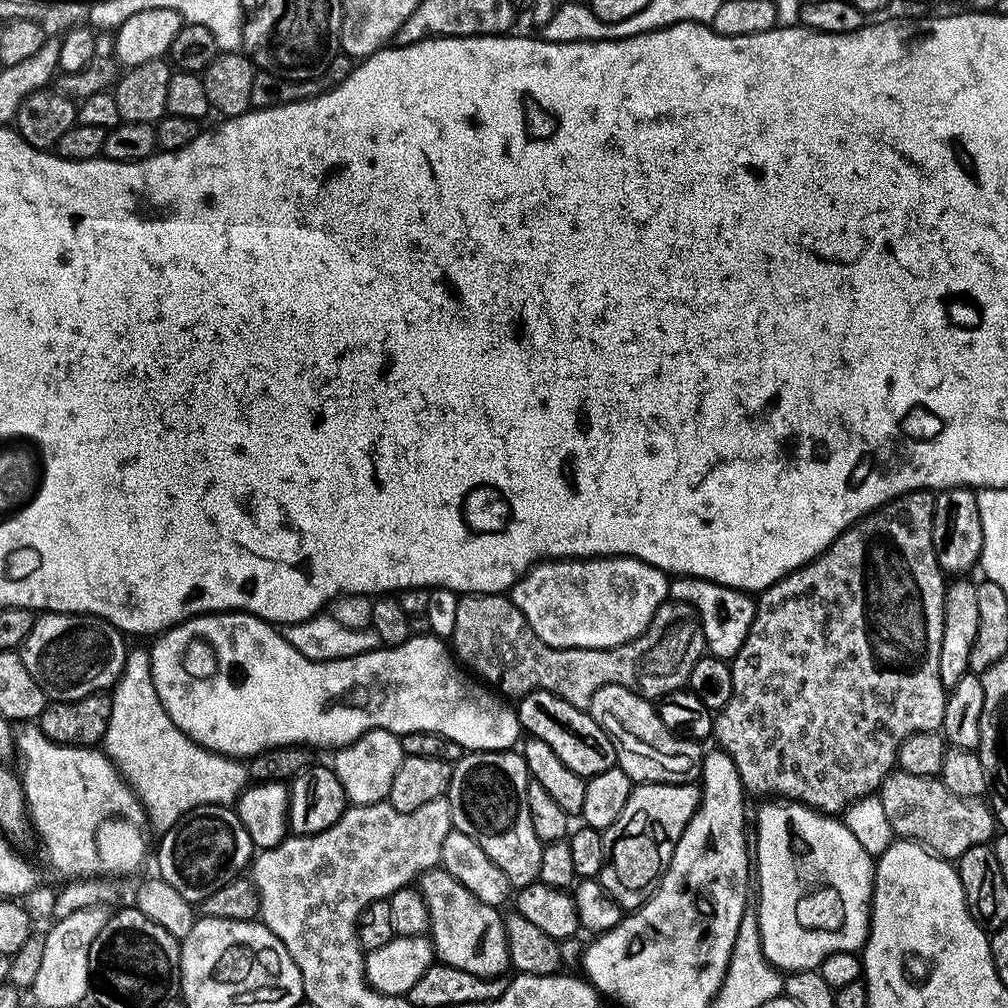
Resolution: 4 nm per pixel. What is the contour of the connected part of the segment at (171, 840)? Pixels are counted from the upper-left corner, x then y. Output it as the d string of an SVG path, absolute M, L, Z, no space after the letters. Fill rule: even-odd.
M199 804L159 839L160 849L154 852L154 860L156 856L156 864L160 867L159 879L170 882L170 886L193 906L237 879L254 856L254 845L250 834L246 834L246 826L242 826L231 807L222 804Z

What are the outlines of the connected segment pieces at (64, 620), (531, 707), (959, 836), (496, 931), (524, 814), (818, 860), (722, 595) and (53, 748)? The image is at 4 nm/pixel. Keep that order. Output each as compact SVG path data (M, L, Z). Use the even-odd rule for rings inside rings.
M45 612L37 615L32 621L32 629L18 651L26 670L30 670L30 678L40 684L49 701L81 700L93 696L95 692L111 689L124 674L124 664L128 661L129 645L124 645L125 637L119 628L87 614L71 612Z
M531 692L519 697L515 710L521 729L528 736L542 738L542 742L546 742L546 746L550 746L550 750L554 750L554 754L558 754L558 758L562 758L562 762L574 770L574 774L587 778L617 767L616 743L600 729L600 723L585 709L570 706L570 702L549 692Z
M893 770L881 782L878 795L893 833L899 839L922 845L941 860L955 862L970 850L970 846L987 844L998 832L996 813L983 799L950 794L935 776Z
M440 866L419 876L418 891L424 895L424 901L428 907L430 939L439 963L449 964L458 970L466 970L466 974L478 974L479 976L504 976L509 971L510 950L506 938L504 916L500 908L474 898L474 894L470 894L466 886L459 884L449 872L444 871Z
M472 750L453 763L450 786L445 792L453 829L477 842L486 851L490 862L506 874L509 885L516 890L539 881L545 847L530 823L529 779L528 767L519 751Z
M764 802L761 804L764 805L756 812L756 836L754 832L754 911L762 938L762 950L766 958L774 967L779 968L781 973L787 974L811 968L819 969L820 963L830 954L859 953L868 940L868 925L872 918L872 887L876 881L874 858L862 846L862 842L858 842L858 838L850 834L843 819L835 815L818 812L808 807L807 804L799 802Z
M681 576L669 583L668 594L673 601L689 604L696 611L704 631L704 647L711 655L720 660L731 661L738 650L742 650L746 634L756 617L756 600L749 593L697 576Z
M21 720L19 723L15 725L14 731L16 733L16 750L19 756L19 759L24 759L24 772L22 771L22 781L23 788L25 794L25 802L28 805L28 817L31 820L31 827L34 829L35 835L40 835L40 844L44 847L44 852L48 855L48 864L53 868L54 871L57 872L60 876L72 876L68 878L117 878L116 876L128 876L131 872L136 872L140 867L144 864L144 859L149 859L150 856L150 848L148 852L148 832L149 832L149 822L148 822L148 814L143 804L141 804L140 799L137 798L136 793L132 791L131 788L128 787L128 781L124 779L123 776L120 775L119 772L116 771L116 765L112 763L111 760L108 759L107 755L99 747L93 746L91 748L75 748L73 744L56 744L51 740L46 734L42 734L42 730L40 729L39 723L33 722L31 720Z

